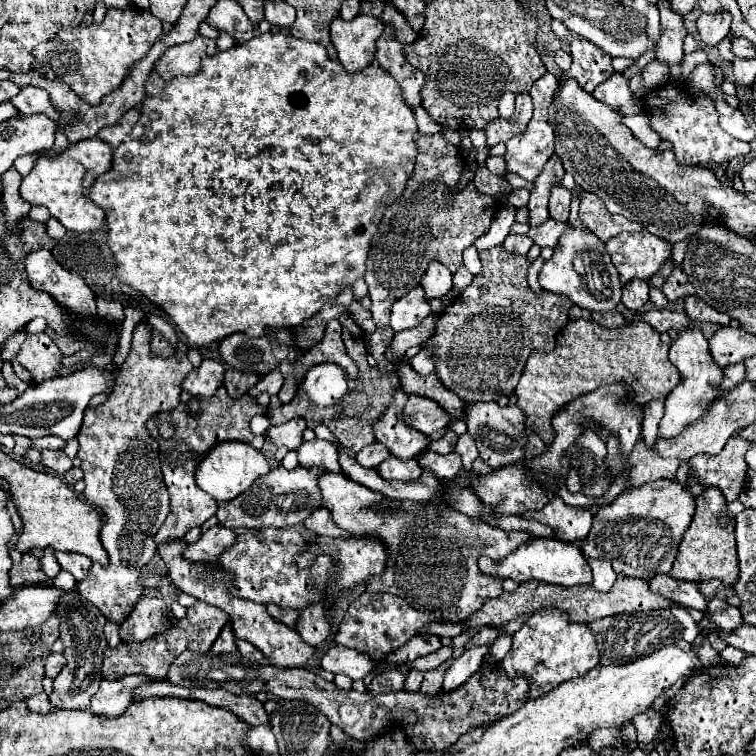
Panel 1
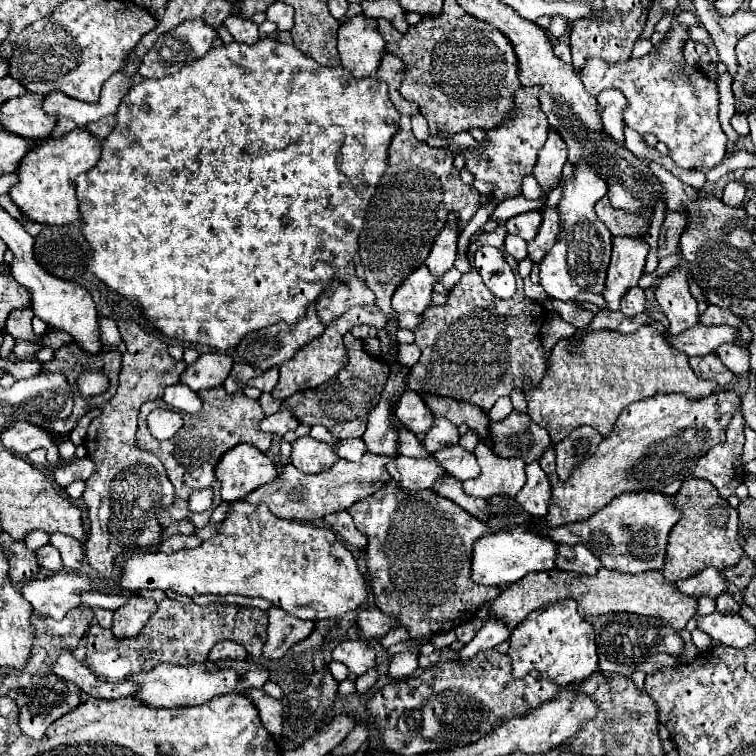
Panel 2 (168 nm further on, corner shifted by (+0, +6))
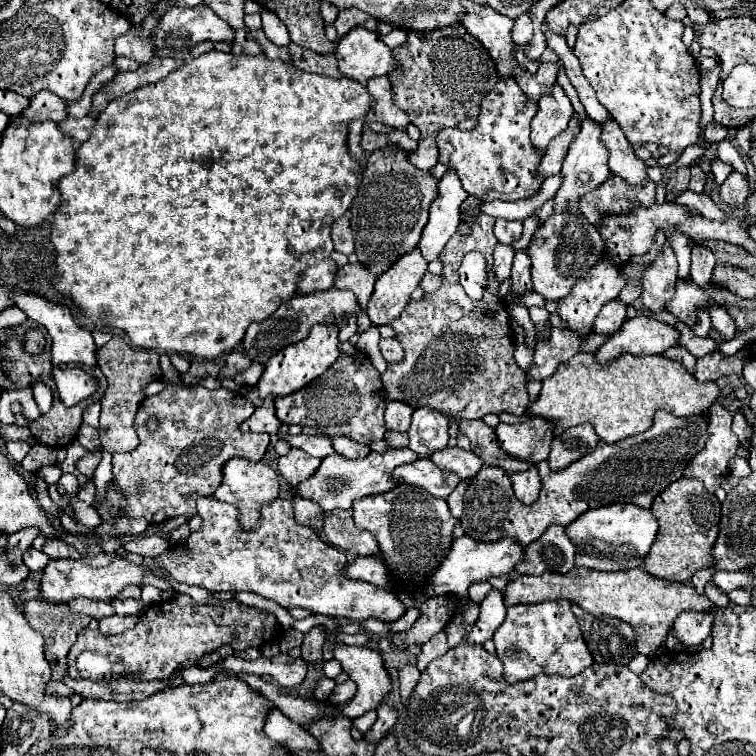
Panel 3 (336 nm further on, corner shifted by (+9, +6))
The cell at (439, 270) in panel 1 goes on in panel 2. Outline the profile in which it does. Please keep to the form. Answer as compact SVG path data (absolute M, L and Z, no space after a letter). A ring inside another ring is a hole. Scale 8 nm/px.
M449 216L449 222L437 236L425 266L431 270L435 278L439 278L453 268L455 256L457 256L457 224L455 224L455 216Z

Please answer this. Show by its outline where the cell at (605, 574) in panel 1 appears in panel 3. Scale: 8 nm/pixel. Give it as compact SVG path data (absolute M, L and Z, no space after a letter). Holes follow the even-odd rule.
M552 524L538 540L528 544L524 560L516 564L520 574L544 574L546 570L566 574L574 566L576 548L566 536L564 526Z

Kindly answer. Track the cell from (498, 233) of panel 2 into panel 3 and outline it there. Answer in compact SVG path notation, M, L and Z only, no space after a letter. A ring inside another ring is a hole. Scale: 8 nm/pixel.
M486 214L478 216L468 216L462 220L468 224L470 234L456 234L452 240L446 244L446 261L444 261L444 250L440 254L442 262L442 286L436 292L426 292L422 300L410 302L404 312L390 324L394 328L394 338L400 342L404 348L404 360L398 364L388 364L388 370L382 374L382 384L386 390L388 400L398 400L406 402L412 408L428 406L434 408L436 412L442 412L446 418L462 418L462 420L476 420L486 414L516 414L522 416L528 408L528 394L526 392L512 392L516 384L520 384L520 374L524 374L522 368L516 366L514 362L514 342L512 342L512 328L508 324L508 312L506 306L500 298L496 298L498 282L492 272L488 272L488 278L491 279L491 294L488 298L482 298L478 302L472 302L464 288L460 286L458 269L464 255L470 250L478 250L484 254L489 270L493 266L494 246L498 244L492 226L494 218Z

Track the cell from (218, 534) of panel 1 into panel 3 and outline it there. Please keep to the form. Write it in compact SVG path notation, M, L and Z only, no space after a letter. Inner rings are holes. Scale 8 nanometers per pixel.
M146 536L146 538L138 538L138 540L132 540L132 542L126 542L124 544L124 550L126 552L132 552L132 554L140 554L140 556L146 556L146 558L156 558L160 556L170 544L158 536Z

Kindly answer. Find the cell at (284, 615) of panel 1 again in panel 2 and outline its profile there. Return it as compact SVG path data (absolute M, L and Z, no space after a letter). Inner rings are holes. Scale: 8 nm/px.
M271 606L267 610L267 614L269 614L269 630L267 630L269 638L267 638L267 646L263 650L263 654L267 658L285 656L285 652L293 644L305 640L315 628L313 622L297 620L295 616L281 612L281 608L277 608L277 606Z

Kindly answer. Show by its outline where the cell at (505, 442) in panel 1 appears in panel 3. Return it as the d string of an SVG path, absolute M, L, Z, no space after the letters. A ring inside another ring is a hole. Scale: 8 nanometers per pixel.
M532 416L522 424L498 424L496 434L500 446L508 454L538 464L548 460L550 444L554 438L554 424L546 418Z

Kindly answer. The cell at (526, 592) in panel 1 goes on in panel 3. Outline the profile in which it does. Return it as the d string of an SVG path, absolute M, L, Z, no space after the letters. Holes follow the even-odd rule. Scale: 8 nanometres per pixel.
M572 568L568 574L544 572L542 576L516 576L508 582L504 590L506 606L520 602L546 602L546 600L570 600L590 614L608 614L622 622L628 622L636 630L636 650L640 654L652 656L658 646L666 640L674 620L684 610L710 612L714 604L706 594L698 594L692 584L670 582L648 574L644 568L624 570L624 572L596 572L588 568Z

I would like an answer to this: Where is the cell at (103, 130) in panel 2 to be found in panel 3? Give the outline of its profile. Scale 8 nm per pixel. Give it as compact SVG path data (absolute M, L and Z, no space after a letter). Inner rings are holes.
M84 116L84 118L68 118L68 120L64 120L64 122L60 122L58 124L58 128L66 134L66 136L70 136L72 140L78 140L78 142L84 142L84 140L88 140L88 132L90 132L90 128L94 126L94 118L92 116Z

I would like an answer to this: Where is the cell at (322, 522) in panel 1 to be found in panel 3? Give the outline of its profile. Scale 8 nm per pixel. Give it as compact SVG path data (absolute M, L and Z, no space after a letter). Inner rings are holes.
M332 510L324 512L324 534L332 546L352 552L358 556L372 556L380 552L378 540L354 524L352 510Z

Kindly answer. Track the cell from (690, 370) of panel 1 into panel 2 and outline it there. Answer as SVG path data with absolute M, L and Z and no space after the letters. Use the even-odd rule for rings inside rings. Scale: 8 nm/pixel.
M675 268L661 278L655 292L659 306L671 322L669 336L679 336L681 332L687 332L699 324L697 300L691 296L687 280L687 272Z

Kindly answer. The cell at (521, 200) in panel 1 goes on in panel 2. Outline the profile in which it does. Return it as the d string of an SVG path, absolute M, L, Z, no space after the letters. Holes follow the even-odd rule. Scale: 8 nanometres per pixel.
M529 176L529 178L525 178L525 180L523 180L521 196L523 196L523 198L527 198L527 200L537 200L537 198L541 196L541 188L539 188L539 184L535 182L535 178L533 178L533 176Z

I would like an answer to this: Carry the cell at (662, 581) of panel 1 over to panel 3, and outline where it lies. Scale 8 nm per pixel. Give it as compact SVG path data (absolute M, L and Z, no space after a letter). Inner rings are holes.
M750 570L716 572L716 576L712 578L712 582L724 592L730 592L730 590L736 590L736 588L746 588L746 586L752 584L752 580L754 580L754 574Z

